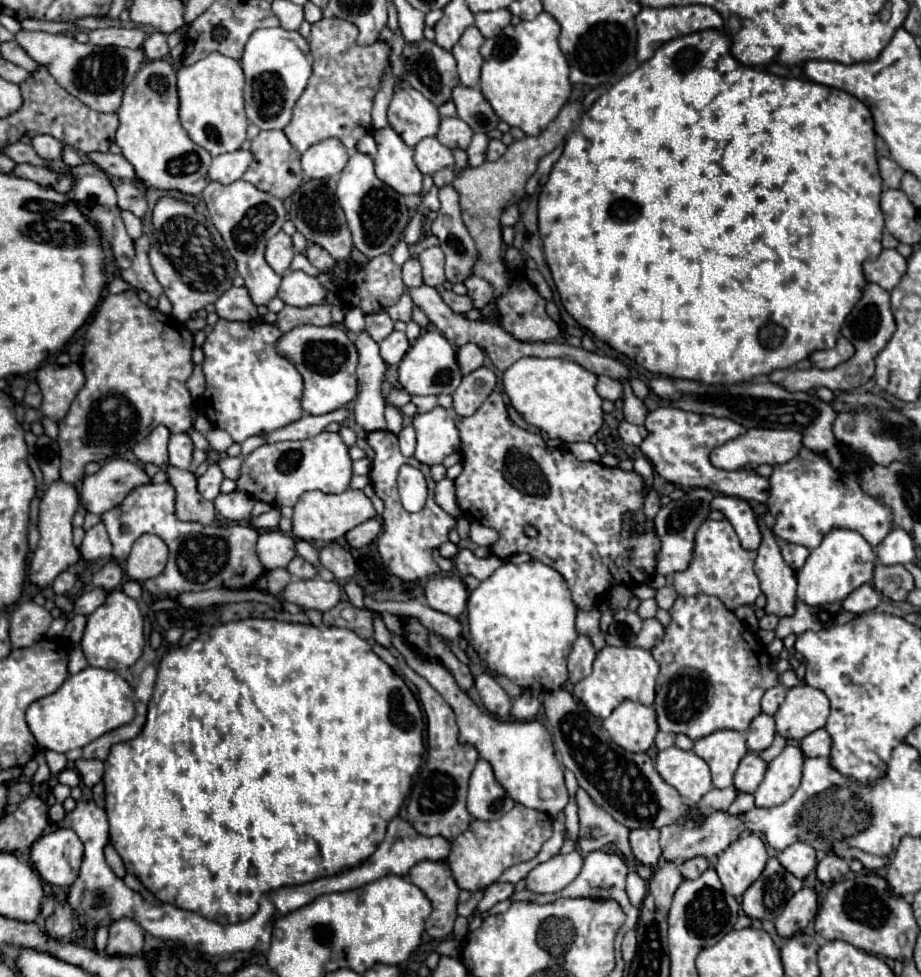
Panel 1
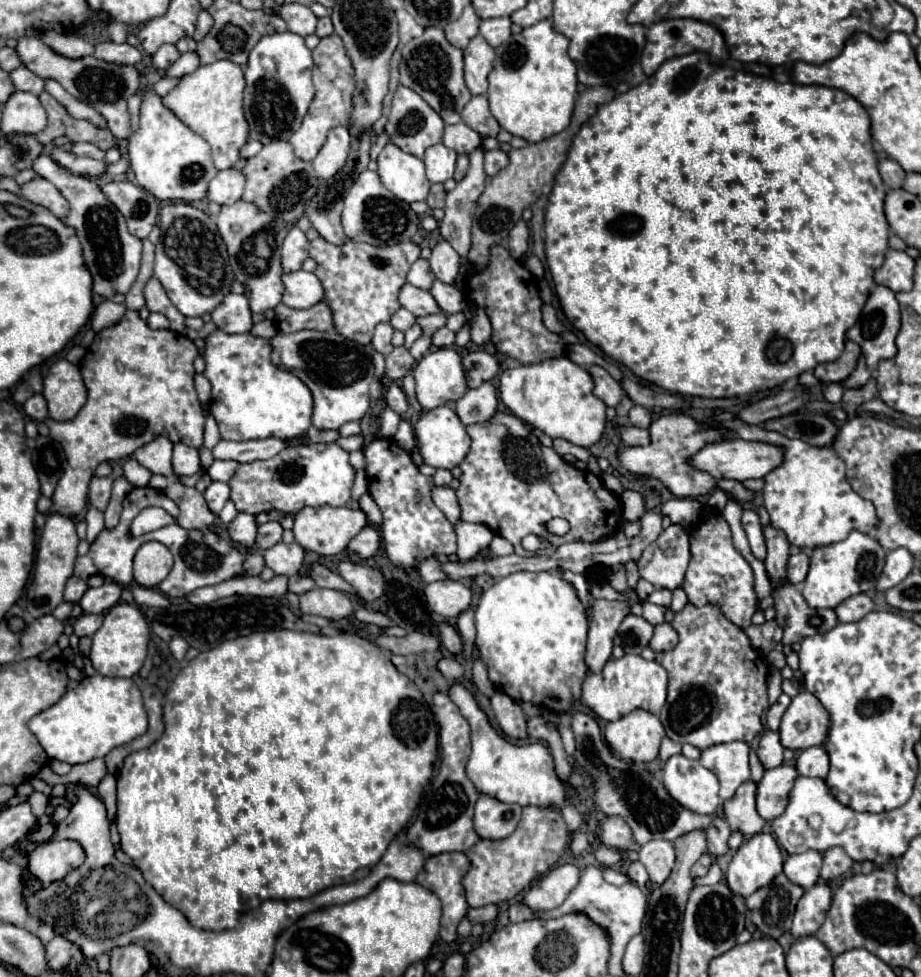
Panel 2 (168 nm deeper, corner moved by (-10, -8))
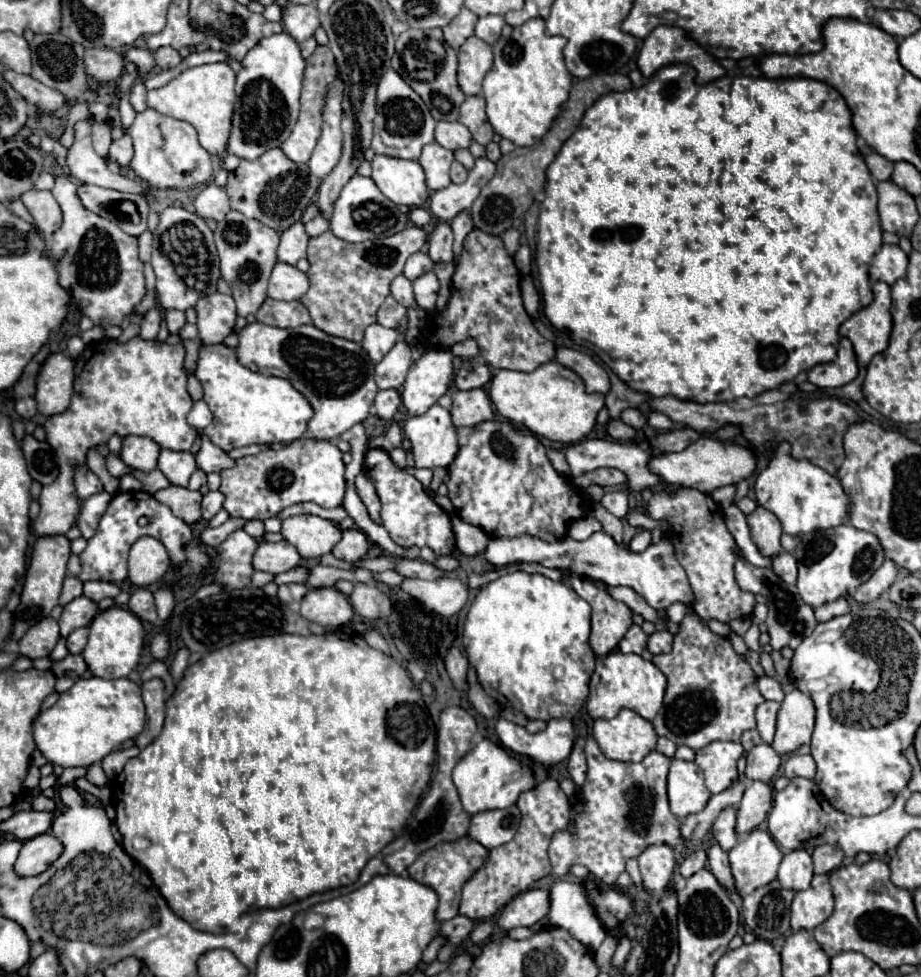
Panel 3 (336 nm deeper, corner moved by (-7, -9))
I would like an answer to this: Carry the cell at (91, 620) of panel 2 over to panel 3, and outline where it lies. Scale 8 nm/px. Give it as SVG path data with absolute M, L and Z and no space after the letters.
M81 627L81 629L73 631L67 637L67 651L71 655L79 655L85 649L85 645L87 645L87 635L89 635L89 629L87 627Z

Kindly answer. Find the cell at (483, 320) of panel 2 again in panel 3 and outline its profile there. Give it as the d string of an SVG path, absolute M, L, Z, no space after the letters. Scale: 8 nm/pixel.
M467 339L467 341L463 341L463 343L453 345L453 347L451 347L451 353L453 353L455 357L461 357L461 359L473 359L473 357L479 355L479 347L477 347L475 339Z

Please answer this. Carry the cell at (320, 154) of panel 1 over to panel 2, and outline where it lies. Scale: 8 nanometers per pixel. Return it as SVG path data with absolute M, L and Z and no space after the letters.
M344 126L332 128L328 132L328 140L318 152L318 156L312 160L312 166L316 170L316 176L320 180L332 178L332 174L338 174L344 168L344 162L348 158L350 150L350 134Z

